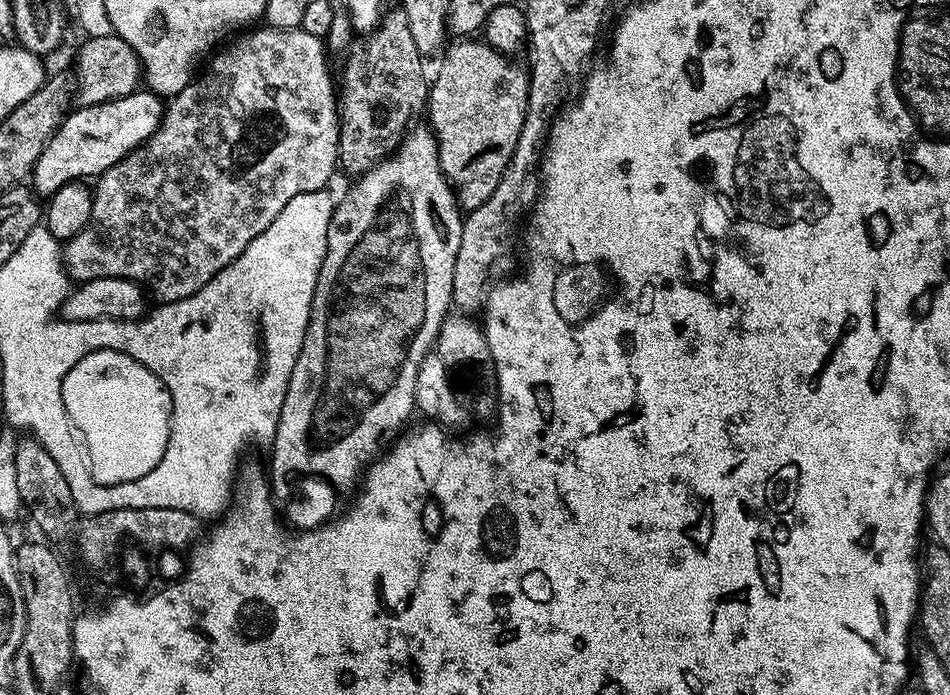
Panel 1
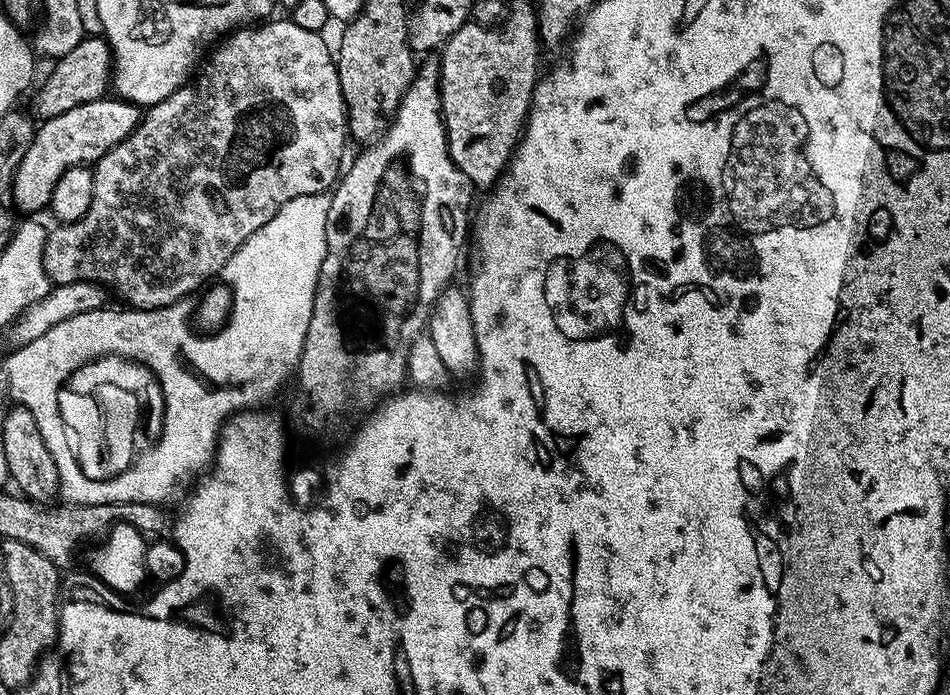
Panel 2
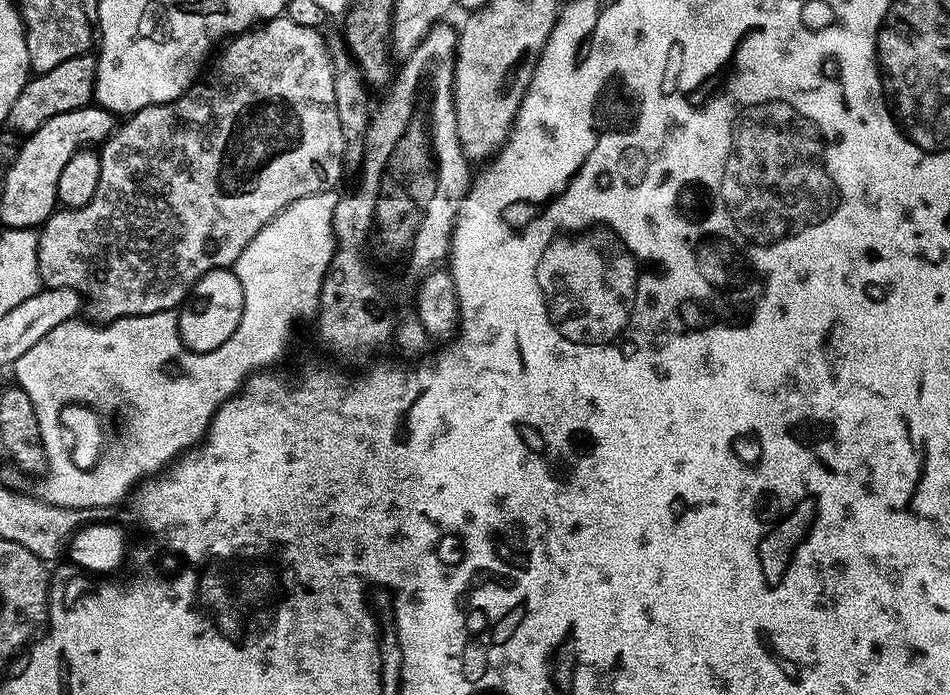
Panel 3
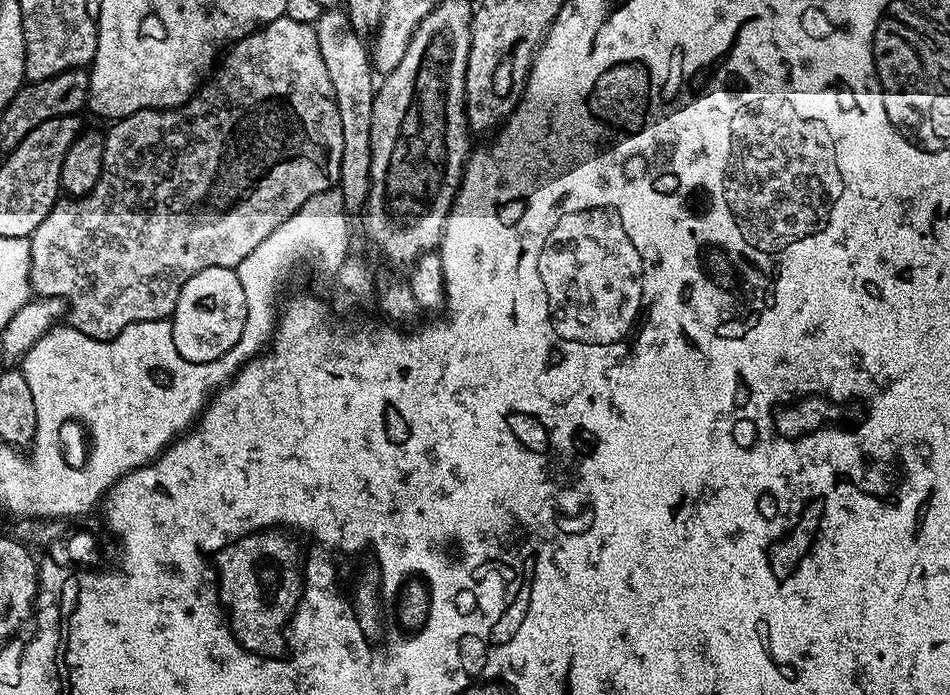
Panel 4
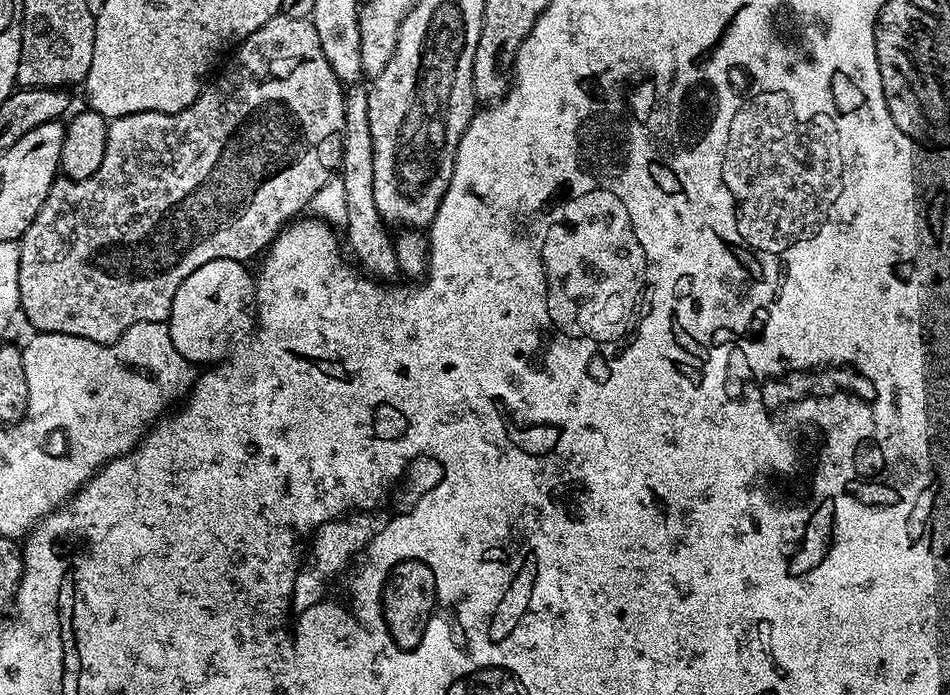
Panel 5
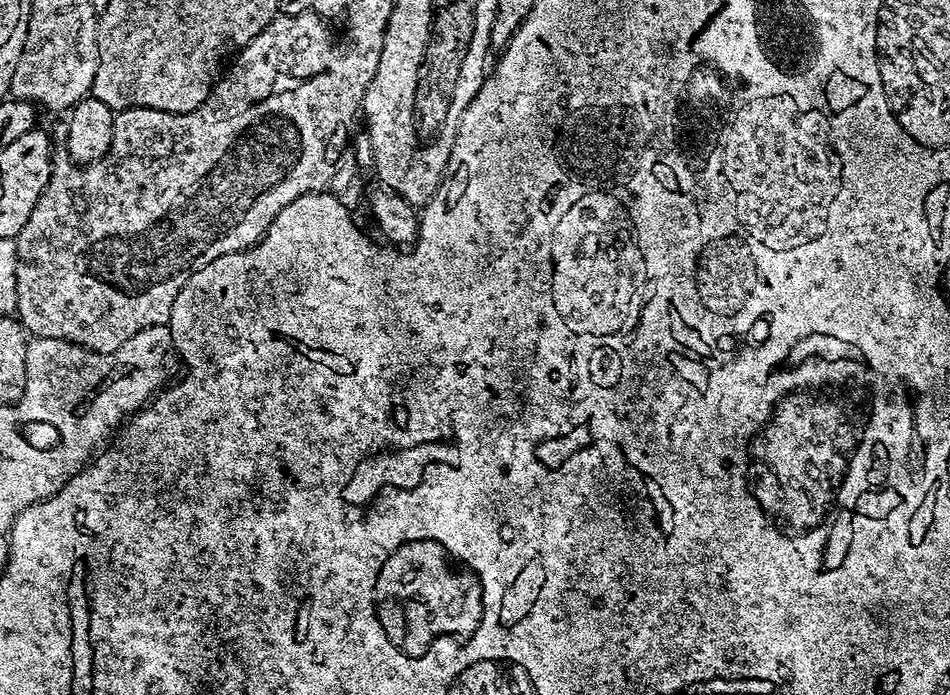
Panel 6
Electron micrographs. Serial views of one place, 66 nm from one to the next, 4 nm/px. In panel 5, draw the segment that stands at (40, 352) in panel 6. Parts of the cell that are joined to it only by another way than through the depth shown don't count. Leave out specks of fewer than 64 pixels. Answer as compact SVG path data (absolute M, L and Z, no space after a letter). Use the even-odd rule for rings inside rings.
M138 322L130 326L130 330L126 330L126 334L122 334L122 338L113 344L99 344L86 338L53 332L36 332L33 337L22 348L28 387L28 410L22 420L16 421L19 428L28 428L28 432L32 432L32 436L28 436L24 444L28 444L28 448L40 448L40 456L48 456L48 464L40 464L40 456L32 456L32 472L36 472L36 468L40 468L40 472L48 472L52 464L60 464L60 468L76 468L80 476L90 479L108 461L131 452L144 439L145 432L194 383L193 365L174 346L167 323ZM60 435L64 435L64 440L59 442L57 450L53 443L56 436Z

